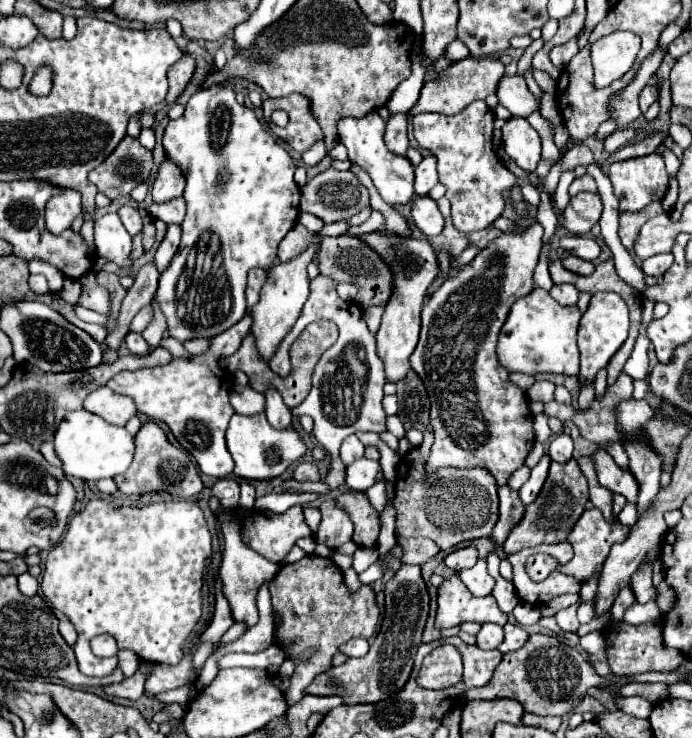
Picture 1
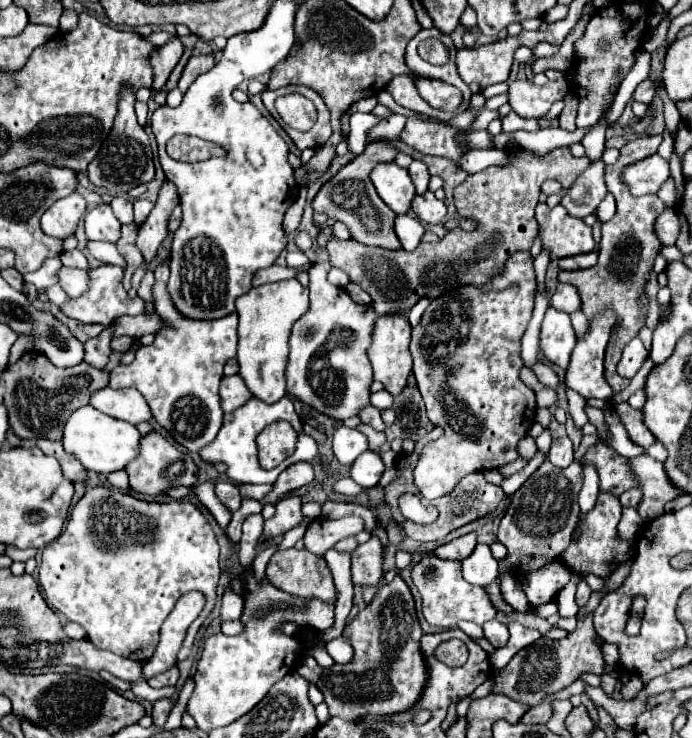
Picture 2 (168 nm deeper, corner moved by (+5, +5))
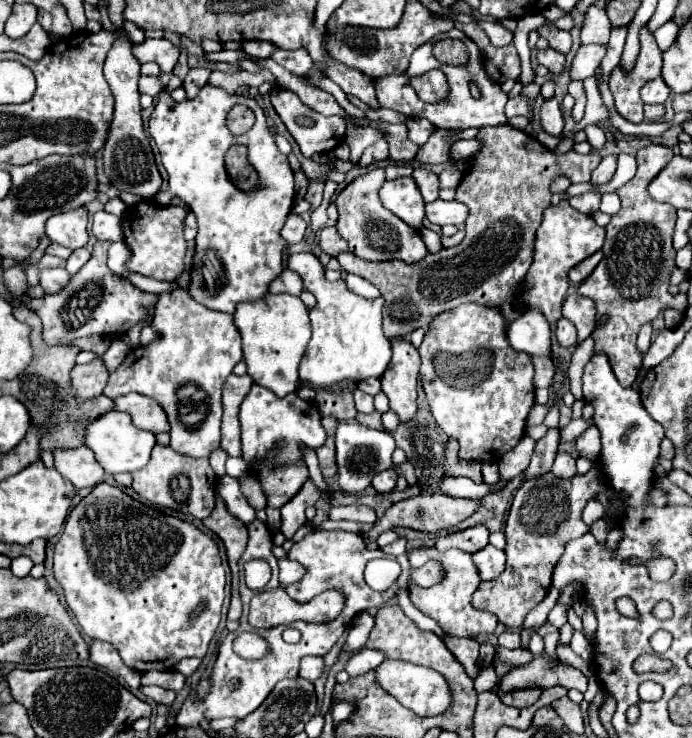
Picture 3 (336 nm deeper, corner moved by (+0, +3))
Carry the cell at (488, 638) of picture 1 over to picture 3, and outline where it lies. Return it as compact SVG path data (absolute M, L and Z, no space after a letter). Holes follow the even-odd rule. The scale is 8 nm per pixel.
M507 630L507 632L499 634L499 646L505 646L505 648L519 648L519 646L521 646L519 632L517 632L517 630Z

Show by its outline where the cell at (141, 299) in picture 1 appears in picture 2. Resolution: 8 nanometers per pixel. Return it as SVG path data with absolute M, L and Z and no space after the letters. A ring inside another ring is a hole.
M110 326L108 328L104 328L102 330L102 334L98 334L96 338L92 338L92 340L88 340L86 344L84 344L84 350L86 350L86 354L84 354L84 362L88 362L90 366L94 366L94 368L98 368L98 370L102 370L102 368L106 368L106 364L108 364L108 356L110 356L110 334L112 334L112 330L110 330Z

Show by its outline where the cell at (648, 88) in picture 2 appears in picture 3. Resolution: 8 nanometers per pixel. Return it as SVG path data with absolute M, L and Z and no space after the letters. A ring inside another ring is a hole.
M663 78L651 80L641 88L641 100L645 104L663 104L667 100L667 96L669 96L669 88L663 82Z

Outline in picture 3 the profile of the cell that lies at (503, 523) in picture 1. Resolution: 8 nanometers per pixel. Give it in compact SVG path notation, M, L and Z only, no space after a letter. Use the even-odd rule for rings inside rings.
M547 430L547 434L537 442L533 458L531 458L531 464L521 474L521 478L523 480L531 480L535 476L541 476L541 474L549 472L551 464L555 460L557 448L559 448L559 430Z

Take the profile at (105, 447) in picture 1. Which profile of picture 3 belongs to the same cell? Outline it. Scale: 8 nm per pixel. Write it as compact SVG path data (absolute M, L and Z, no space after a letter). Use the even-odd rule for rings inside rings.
M111 410L111 412L105 412L103 416L97 416L95 420L91 420L91 424L87 424L85 446L95 452L97 462L103 466L103 470L107 474L135 472L149 462L151 450L155 446L155 434L133 426L129 414Z

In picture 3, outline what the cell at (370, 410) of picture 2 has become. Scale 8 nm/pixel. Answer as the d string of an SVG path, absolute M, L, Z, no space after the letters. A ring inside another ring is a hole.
M355 390L355 408L363 414L371 414L375 412L375 406L373 406L373 396L361 392L361 390Z

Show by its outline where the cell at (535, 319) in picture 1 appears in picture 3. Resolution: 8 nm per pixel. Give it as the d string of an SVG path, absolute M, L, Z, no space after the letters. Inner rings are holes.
M561 318L561 320L557 322L555 336L557 336L557 342L559 342L563 348L567 348L567 346L573 346L573 344L575 344L575 340L577 340L577 330L575 330L575 326L573 326L569 320Z

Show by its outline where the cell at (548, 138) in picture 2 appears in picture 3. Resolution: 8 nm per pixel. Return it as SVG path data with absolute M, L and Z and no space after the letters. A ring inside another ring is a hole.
M473 138L473 140L459 140L451 147L451 160L455 163L457 160L467 158L477 154L483 148L483 142Z

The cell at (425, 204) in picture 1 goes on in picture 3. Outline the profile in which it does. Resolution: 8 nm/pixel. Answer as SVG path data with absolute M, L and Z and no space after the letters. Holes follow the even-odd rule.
M445 200L429 202L429 204L425 204L425 212L427 212L429 222L439 224L439 226L445 226L445 224L463 226L463 222L469 214L469 210L463 208L463 204L459 204L455 200L451 200L451 202L445 202Z

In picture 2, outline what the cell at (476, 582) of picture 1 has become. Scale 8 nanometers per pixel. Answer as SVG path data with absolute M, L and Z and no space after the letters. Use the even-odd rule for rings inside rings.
M478 544L474 552L462 560L462 574L470 584L486 586L498 576L498 562L486 544Z

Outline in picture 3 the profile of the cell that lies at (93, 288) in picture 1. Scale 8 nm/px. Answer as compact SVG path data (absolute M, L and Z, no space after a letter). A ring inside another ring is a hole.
M49 268L41 272L41 286L45 292L59 292L59 288L63 288L63 284L67 284L67 280L71 280L69 272L65 268Z

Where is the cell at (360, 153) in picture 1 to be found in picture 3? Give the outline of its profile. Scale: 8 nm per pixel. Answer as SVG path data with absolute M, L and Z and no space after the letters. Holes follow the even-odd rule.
M403 176L395 180L385 180L381 192L381 202L387 210L391 210L395 216L403 218L411 228L421 228L425 218L425 202L421 198L421 192L413 178Z

